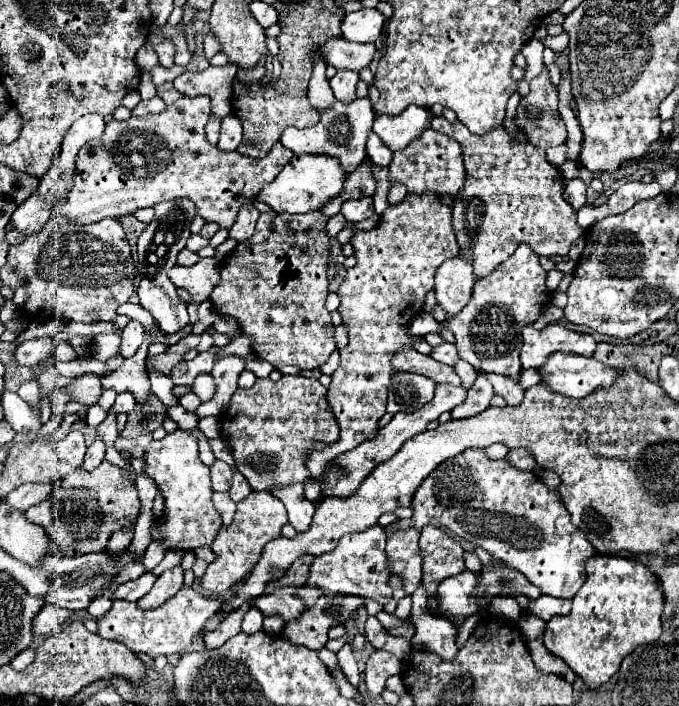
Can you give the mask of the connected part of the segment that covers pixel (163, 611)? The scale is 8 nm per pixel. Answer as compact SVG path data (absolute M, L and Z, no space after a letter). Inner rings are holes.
M193 588L179 590L173 598L169 598L165 604L153 608L153 610L143 610L137 606L137 602L129 600L113 600L113 606L107 614L97 618L97 634L107 640L115 640L125 644L135 656L145 654L149 658L157 656L169 656L183 652L185 648L191 646L193 638L201 632L205 622L221 608L221 602L209 600L201 594L197 594Z

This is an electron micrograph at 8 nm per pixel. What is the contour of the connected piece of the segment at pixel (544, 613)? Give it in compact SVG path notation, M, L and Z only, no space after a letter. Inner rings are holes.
M519 594L516 600L523 610L531 610L537 618L541 618L545 622L549 622L557 614L569 614L571 612L571 600L563 600L563 598L542 595L539 600L529 602L523 594Z

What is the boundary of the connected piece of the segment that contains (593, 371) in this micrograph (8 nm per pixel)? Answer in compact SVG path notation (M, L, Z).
M557 352L549 356L549 362L539 368L543 382L555 392L571 398L585 398L595 390L609 388L617 380L617 368L605 366L595 358Z

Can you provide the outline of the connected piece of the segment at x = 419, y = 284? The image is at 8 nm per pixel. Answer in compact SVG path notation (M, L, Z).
M423 192L423 194L407 194L403 202L387 206L387 210L381 214L381 222L377 228L371 228L367 232L357 230L351 238L353 256L357 258L357 264L347 270L345 280L341 282L337 296L341 300L339 314L343 318L343 324L347 328L349 344L341 348L341 364L333 372L333 380L329 384L327 402L331 406L331 414L339 424L339 440L331 446L327 446L321 452L313 452L307 458L307 464L319 464L319 462L331 462L337 454L343 454L361 442L375 438L379 432L379 418L385 414L387 404L387 392L391 386L391 378L397 372L391 366L391 360L397 352L411 348L415 340L421 340L423 336L413 336L409 326L413 318L423 310L425 294L433 290L433 278L435 270L447 260L461 254L461 248L455 240L455 232L451 226L451 206L441 204L437 192Z

